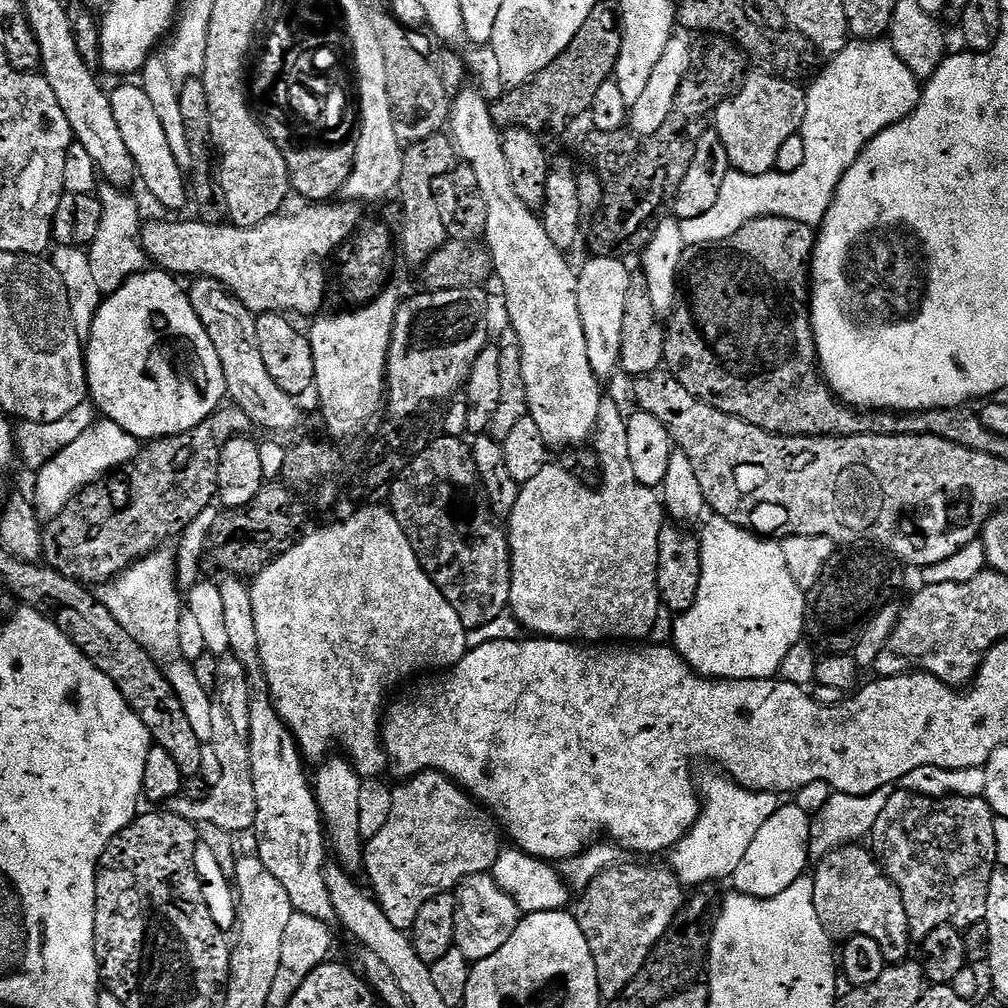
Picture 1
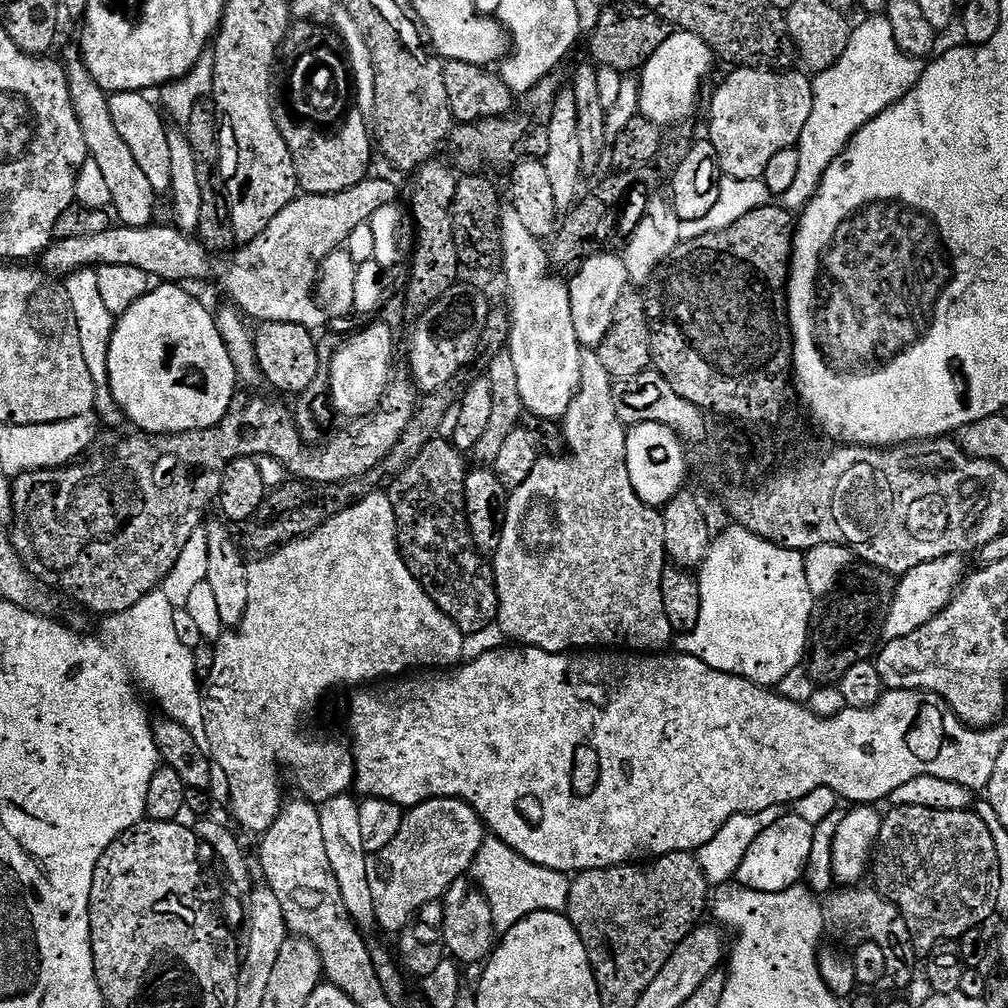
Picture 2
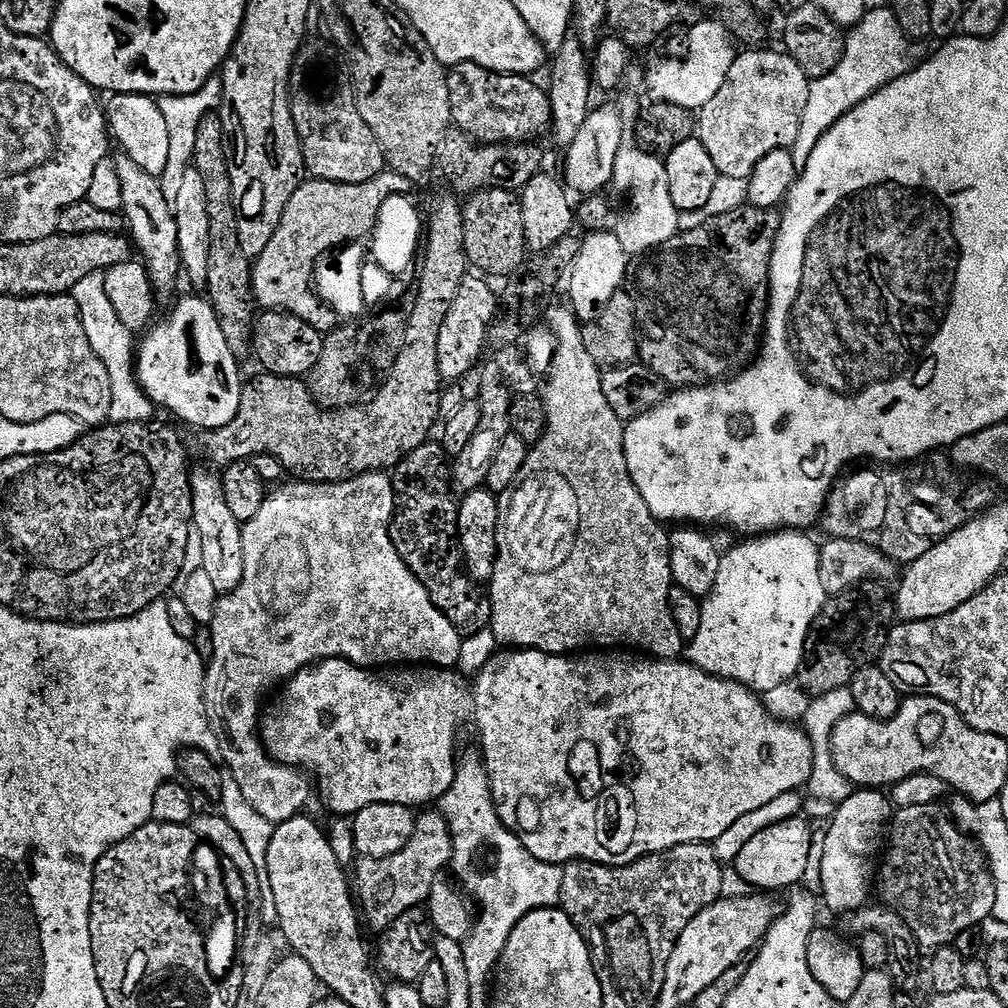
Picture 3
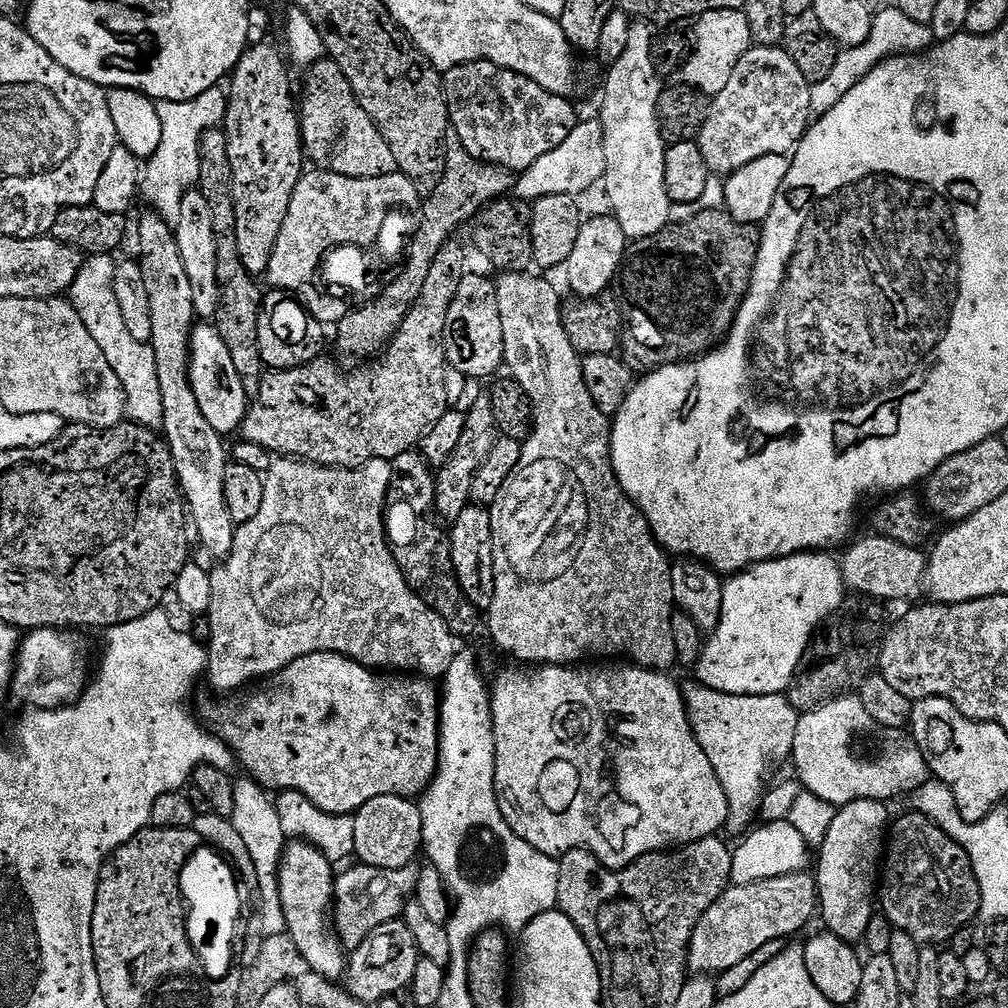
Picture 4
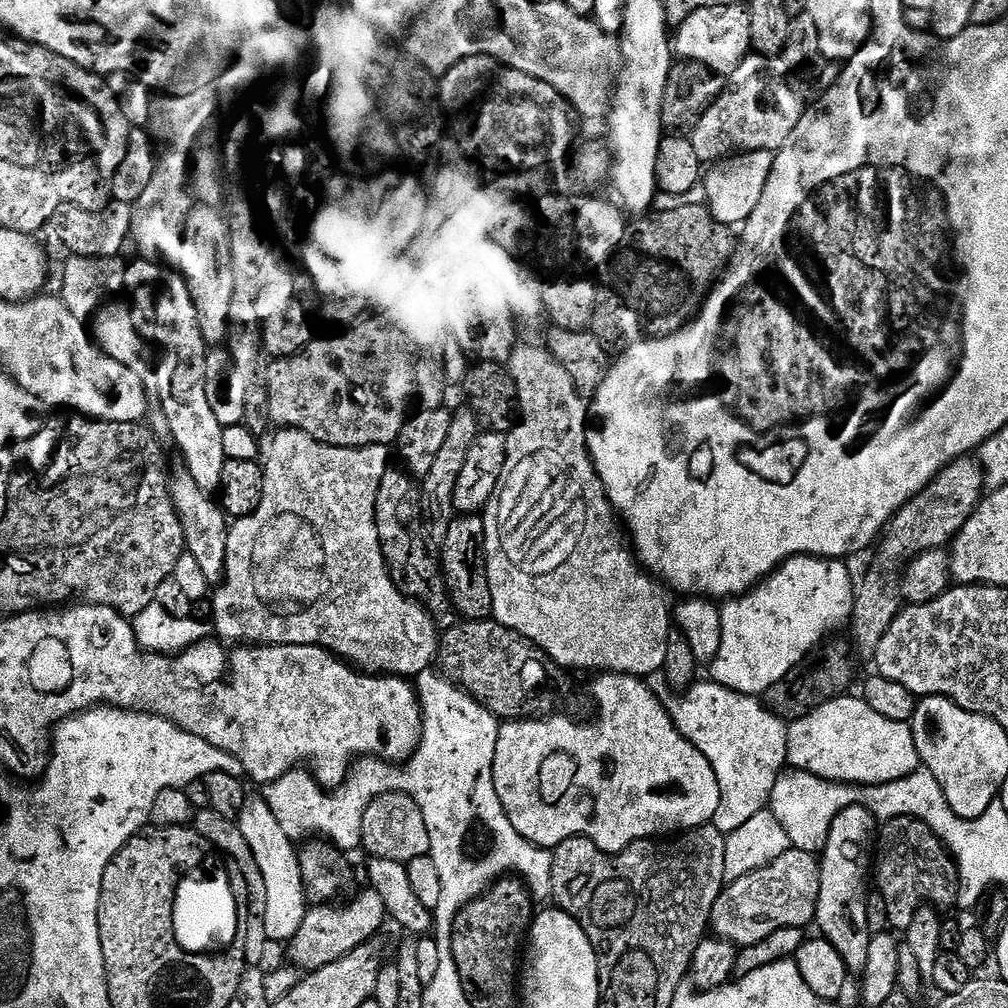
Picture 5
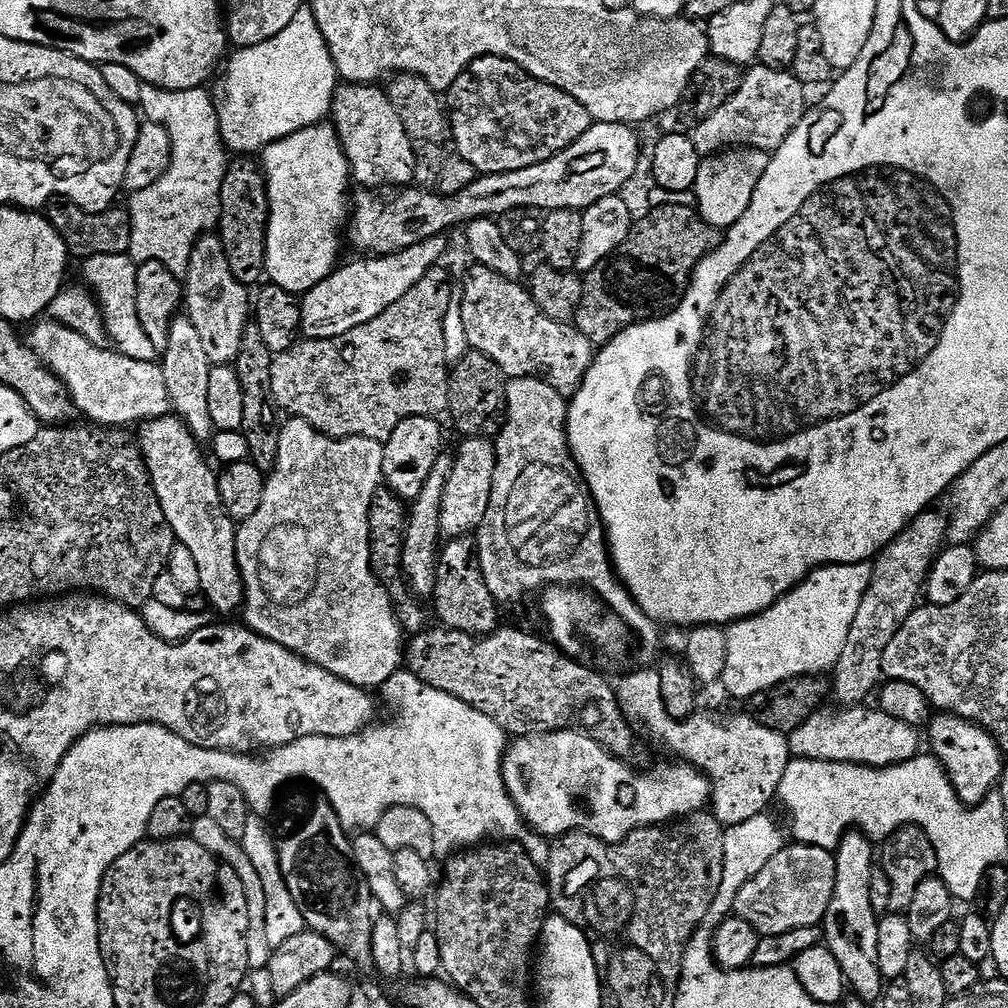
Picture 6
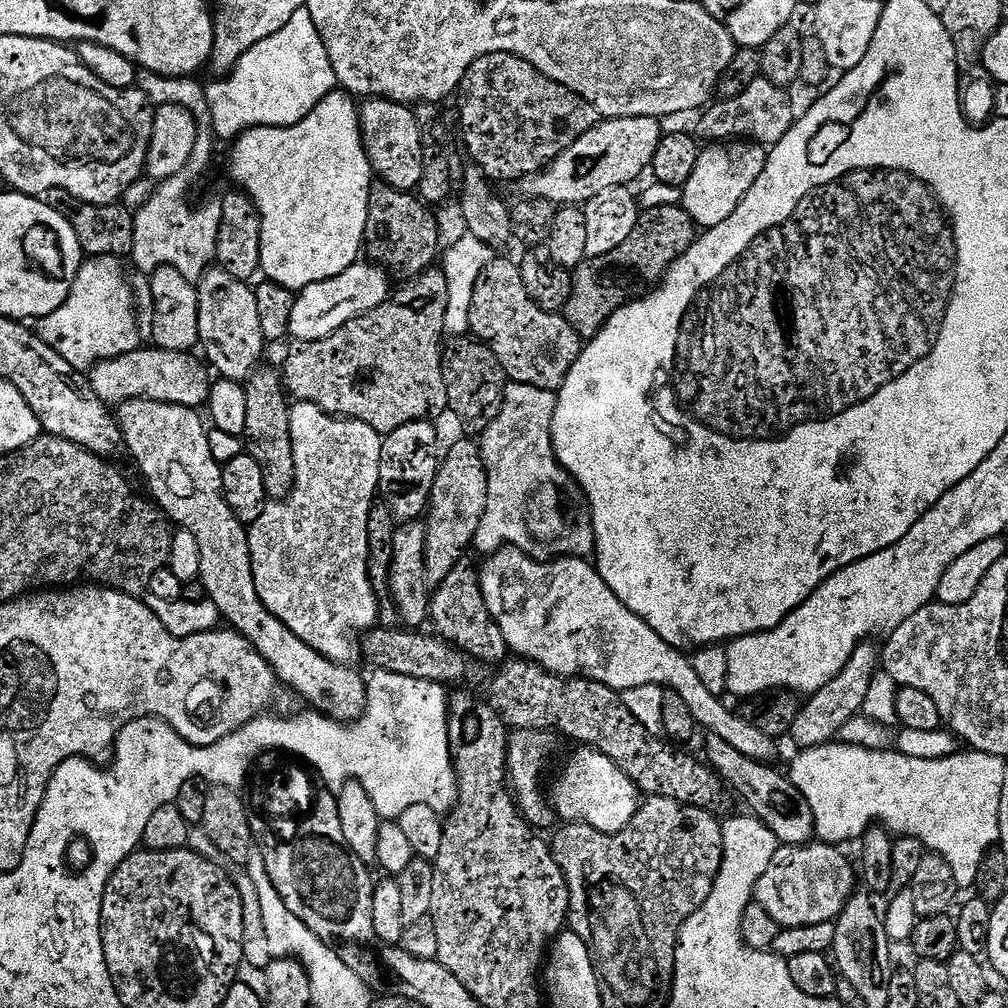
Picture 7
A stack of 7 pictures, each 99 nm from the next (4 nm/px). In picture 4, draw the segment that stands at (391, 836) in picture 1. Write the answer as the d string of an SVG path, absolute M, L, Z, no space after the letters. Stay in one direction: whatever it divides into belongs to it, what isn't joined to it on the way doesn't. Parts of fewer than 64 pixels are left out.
M353 863L353 868L348 868L344 873L336 876L334 889L334 931L340 938L340 943L345 949L354 950L378 926L391 920L401 919L406 898L411 897L416 890L416 883L420 877L415 867L407 868L375 868L369 864Z

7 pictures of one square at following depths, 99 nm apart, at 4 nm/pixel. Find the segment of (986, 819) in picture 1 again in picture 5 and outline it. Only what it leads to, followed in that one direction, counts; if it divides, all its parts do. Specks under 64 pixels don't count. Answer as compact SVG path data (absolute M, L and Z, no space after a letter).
M899 816L879 829L874 880L880 883L878 892L886 898L889 922L893 929L907 930L925 906L945 910L952 903L955 905L960 894L960 872L952 853L926 822L912 816Z

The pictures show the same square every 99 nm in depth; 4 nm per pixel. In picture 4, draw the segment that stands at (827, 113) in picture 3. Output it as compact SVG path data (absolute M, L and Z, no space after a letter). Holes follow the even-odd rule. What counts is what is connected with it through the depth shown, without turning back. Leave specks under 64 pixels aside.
M881 7L872 18L870 36L858 46L844 48L836 57L834 70L830 70L830 74L826 74L826 78L822 78L812 85L810 110L813 117L819 118L825 116L830 110L834 110L834 106L838 106L838 102L842 102L842 98L846 98L846 94L850 94L850 90L854 90L854 86L858 86L858 82L862 82L862 78L866 78L866 74L870 74L870 70L877 68L883 60L888 60L891 56L926 52L933 43L931 24L914 22L914 18L910 18L910 14L906 14L901 8ZM895 20L896 28L892 25Z

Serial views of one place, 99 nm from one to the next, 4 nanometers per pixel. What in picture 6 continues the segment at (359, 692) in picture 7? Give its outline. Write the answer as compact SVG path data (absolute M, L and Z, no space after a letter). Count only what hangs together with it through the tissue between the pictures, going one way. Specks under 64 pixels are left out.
M175 414L149 420L140 430L140 449L152 474L152 485L158 494L158 502L162 502L166 522L170 522L178 543L194 554L202 596L220 612L239 613L245 598L236 557L237 525L224 508L217 473L212 473L207 458L200 453L201 441Z

